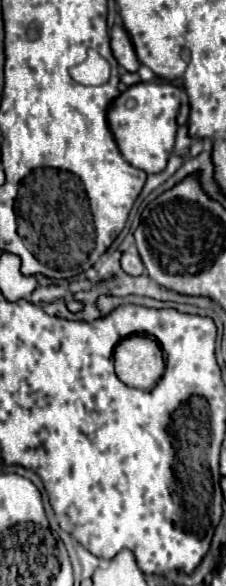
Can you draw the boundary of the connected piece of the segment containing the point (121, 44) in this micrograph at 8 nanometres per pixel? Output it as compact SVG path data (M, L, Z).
M112 27L112 53L116 57L116 61L120 63L120 67L124 67L128 73L136 73L140 67L140 61L136 57L134 45L130 41L130 35L124 31L124 27Z

